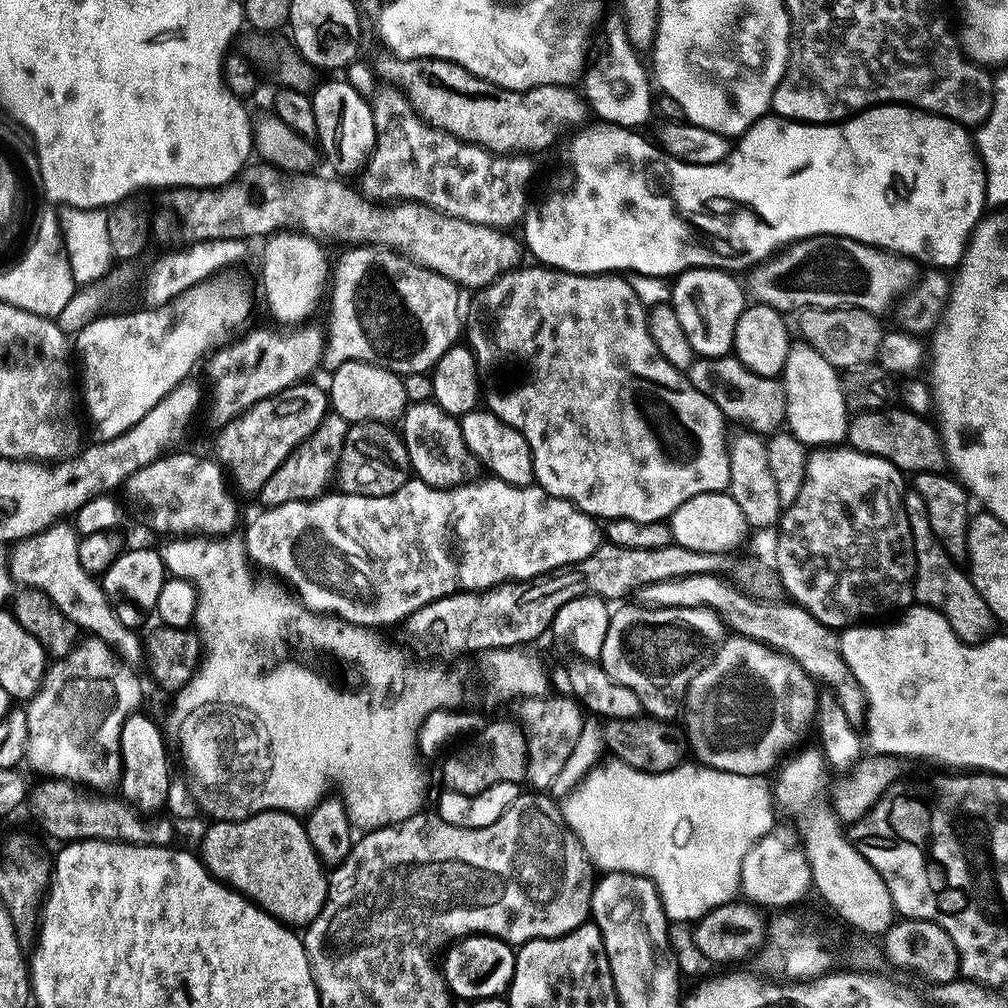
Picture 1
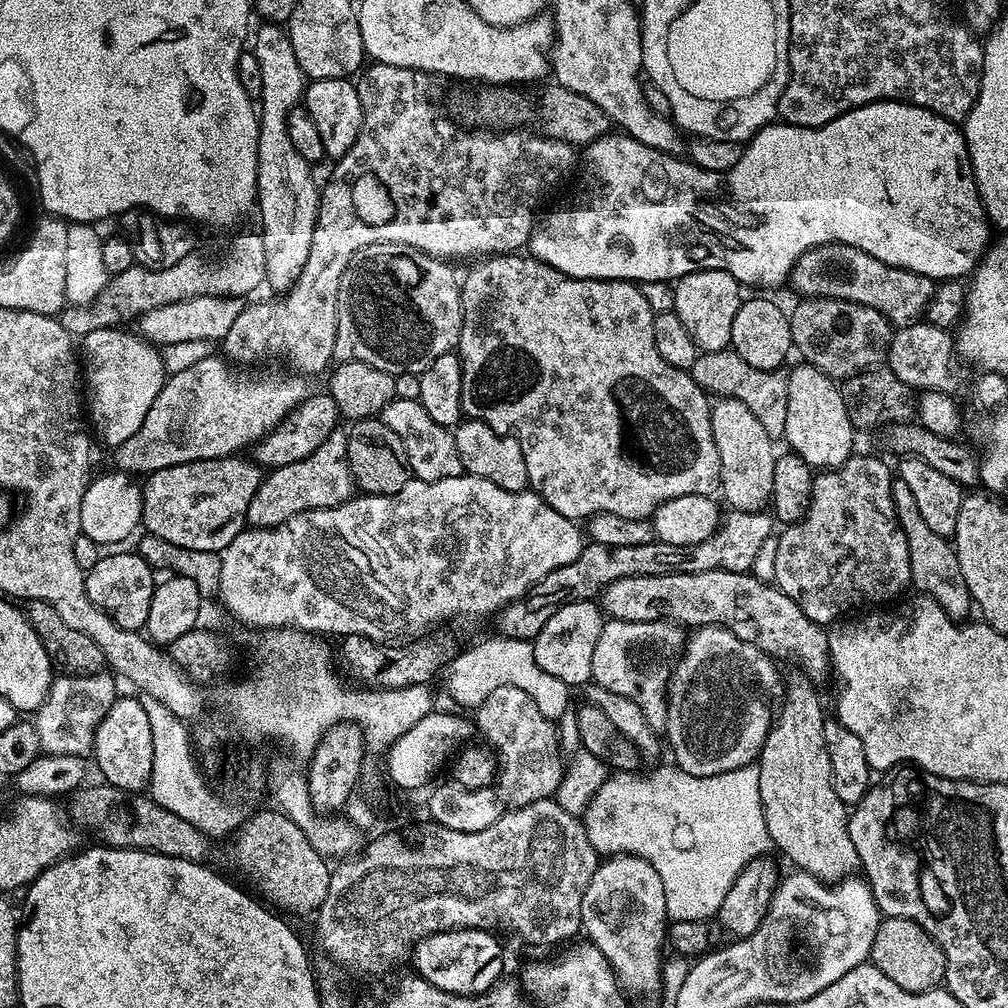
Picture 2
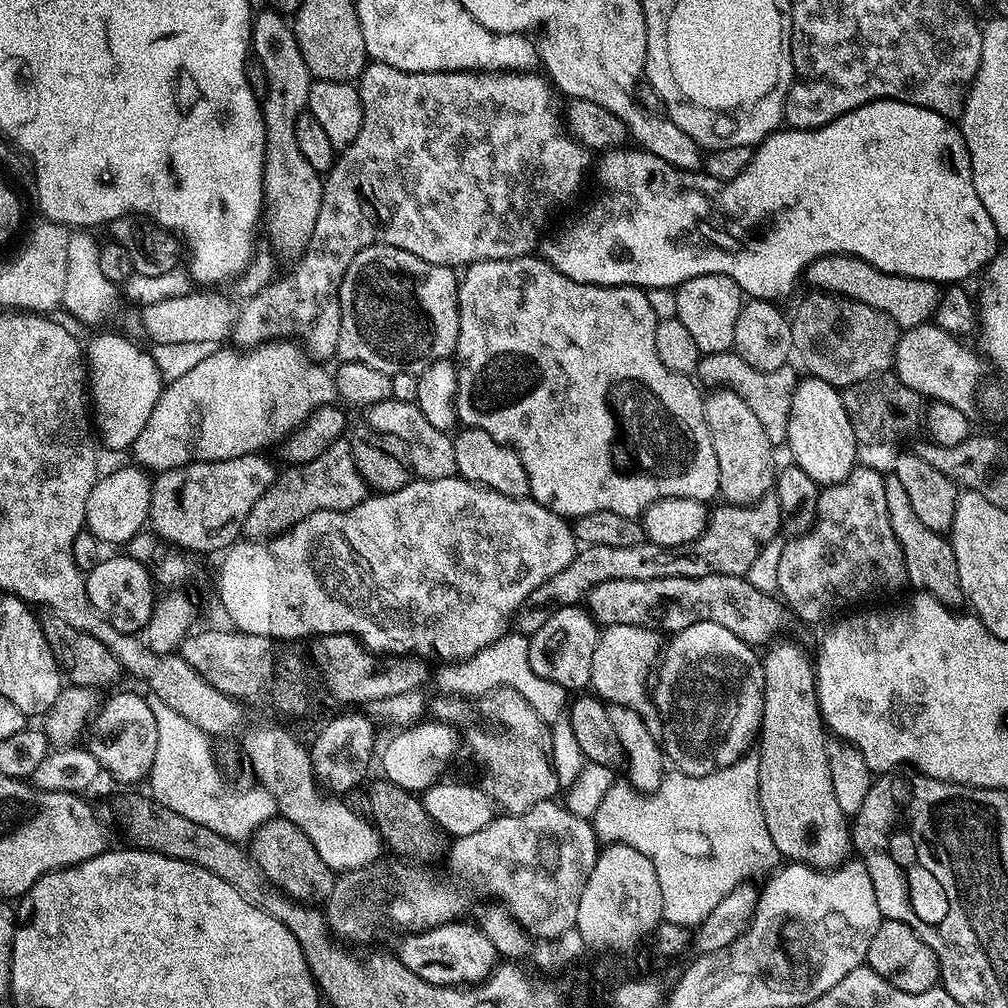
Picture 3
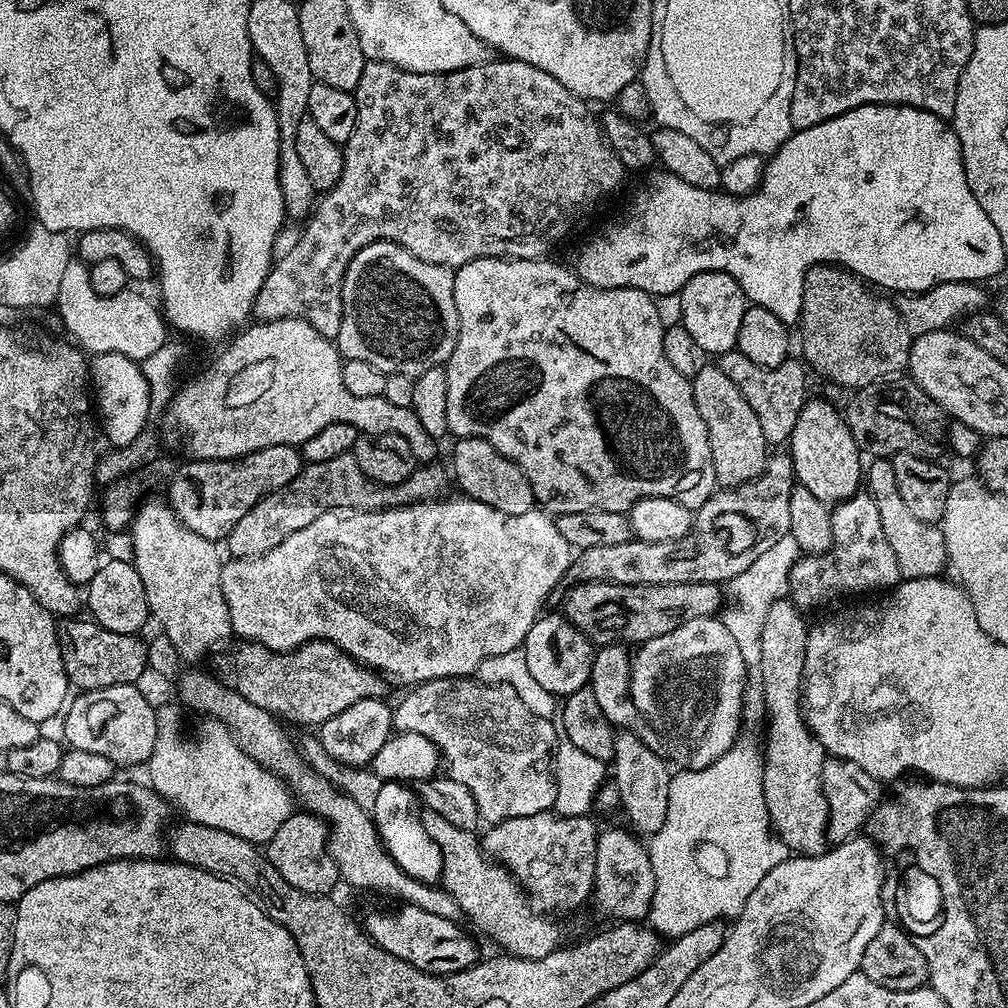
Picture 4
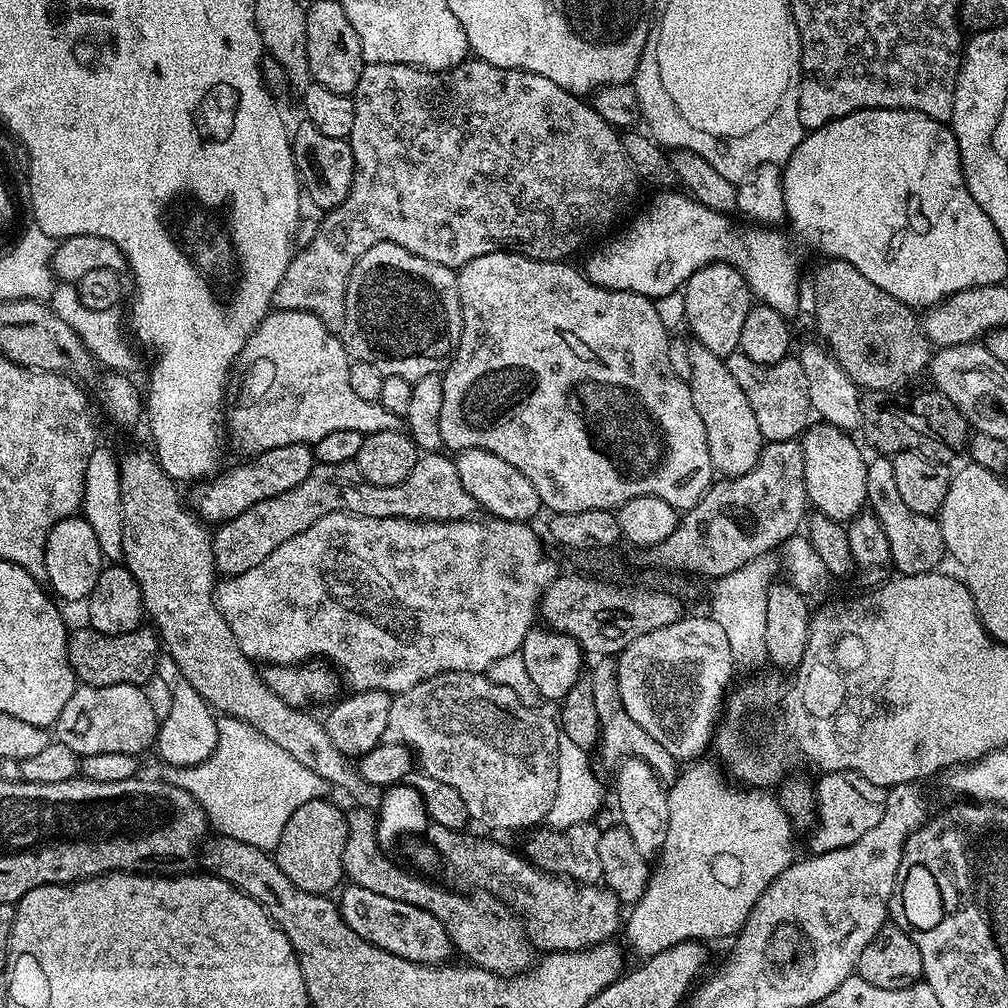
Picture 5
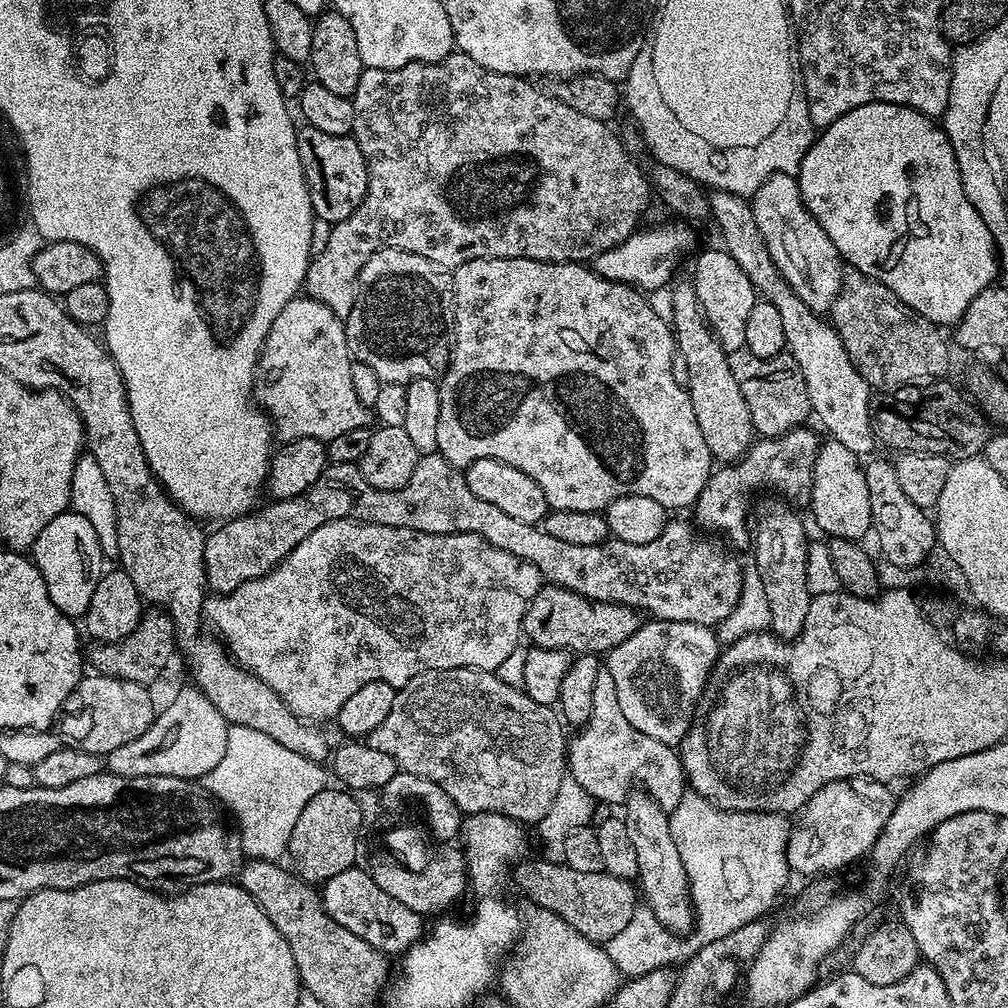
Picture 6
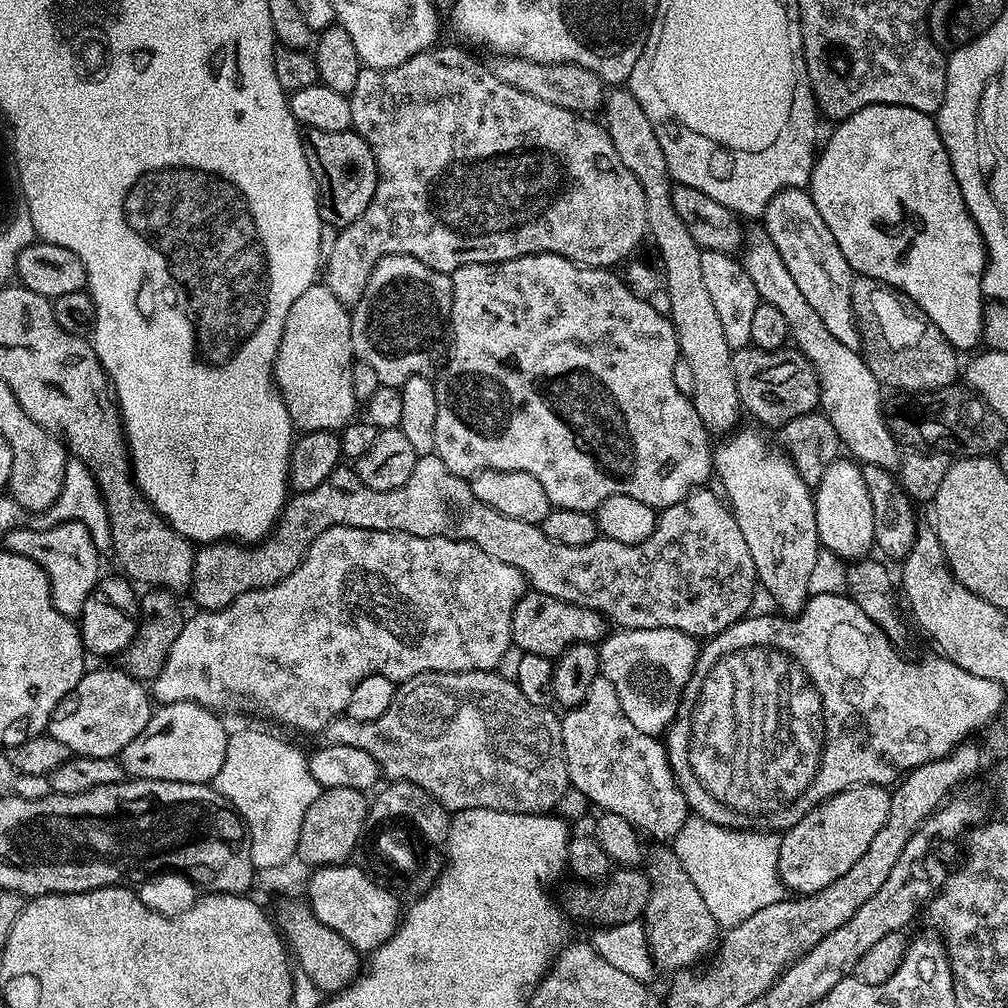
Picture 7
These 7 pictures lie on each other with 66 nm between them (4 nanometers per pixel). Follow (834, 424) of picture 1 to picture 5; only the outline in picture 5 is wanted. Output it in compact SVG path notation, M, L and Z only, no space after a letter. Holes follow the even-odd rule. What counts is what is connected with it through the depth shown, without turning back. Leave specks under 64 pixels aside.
M816 422L803 433L800 440L806 470L804 481L811 507L819 515L841 522L850 522L859 516L868 499L866 456L860 453L859 446L848 436L851 435L843 428Z

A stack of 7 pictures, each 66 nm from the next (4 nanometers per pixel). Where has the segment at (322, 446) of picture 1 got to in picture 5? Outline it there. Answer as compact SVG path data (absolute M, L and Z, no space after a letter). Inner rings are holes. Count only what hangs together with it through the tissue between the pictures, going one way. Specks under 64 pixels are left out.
M425 452L419 457L410 475L397 488L379 488L366 478L362 478L362 470L358 470L355 462L351 464L317 464L313 463L310 474L294 490L286 490L286 494L278 494L274 498L266 498L254 506L247 508L238 518L230 518L215 529L212 537L214 562L217 573L227 578L246 574L246 570L254 570L258 562L270 558L282 542L290 542L294 534L302 534L302 530L310 530L318 518L326 518L326 514L347 512L350 516L365 516L366 518L402 518L403 520L466 520L475 517L478 505L470 494L466 494L466 486L458 478L455 459L451 455L439 452Z

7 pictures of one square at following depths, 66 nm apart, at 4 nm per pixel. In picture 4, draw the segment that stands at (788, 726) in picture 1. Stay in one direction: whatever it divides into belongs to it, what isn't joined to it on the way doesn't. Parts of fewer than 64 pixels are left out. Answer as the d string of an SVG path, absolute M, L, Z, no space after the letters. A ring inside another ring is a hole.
M716 616L694 618L670 634L645 640L635 649L628 693L642 718L658 734L663 755L673 765L680 764L676 766L684 770L709 768L732 748L741 729L744 675L742 652L722 620Z

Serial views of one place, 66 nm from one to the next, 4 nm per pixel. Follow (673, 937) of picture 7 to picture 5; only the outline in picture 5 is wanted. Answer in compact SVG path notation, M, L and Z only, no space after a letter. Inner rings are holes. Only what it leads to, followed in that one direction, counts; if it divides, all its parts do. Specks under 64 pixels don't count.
M630 756L619 761L616 772L616 804L620 807L622 826L634 838L638 854L652 858L659 853L666 842L670 826L670 806L668 805L668 788L665 781L650 765L637 756Z

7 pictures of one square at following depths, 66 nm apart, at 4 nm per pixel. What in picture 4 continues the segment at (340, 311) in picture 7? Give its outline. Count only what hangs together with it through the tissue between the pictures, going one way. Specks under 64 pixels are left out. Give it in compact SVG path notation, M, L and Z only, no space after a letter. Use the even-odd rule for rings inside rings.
M298 318L256 322L233 335L226 347L228 349L197 380L181 388L179 385L172 398L172 424L188 443L187 455L191 459L237 460L239 456L254 454L254 450L266 450L266 446L303 446L318 434L318 430L324 430L334 422L346 422L346 426L354 426L357 433L365 436L398 434L398 438L410 442L410 450L414 450L417 462L437 459L437 437L426 434L422 422L418 422L418 414L414 414L411 407L394 406L384 395L358 398L346 390L346 382L342 382L344 360L340 349L329 337L318 334L310 322Z

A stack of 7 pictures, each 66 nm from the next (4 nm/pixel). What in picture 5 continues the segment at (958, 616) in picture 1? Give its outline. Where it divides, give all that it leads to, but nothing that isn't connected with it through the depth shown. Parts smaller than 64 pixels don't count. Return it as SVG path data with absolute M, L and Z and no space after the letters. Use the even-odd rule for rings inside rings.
M876 454L867 461L866 501L872 515L878 518L882 530L886 534L886 542L890 544L891 567L901 576L935 572L941 567L940 559L945 559L946 549L940 521L936 516L914 514L906 502L902 502L898 494L898 486L894 479L894 466L891 459L884 454Z

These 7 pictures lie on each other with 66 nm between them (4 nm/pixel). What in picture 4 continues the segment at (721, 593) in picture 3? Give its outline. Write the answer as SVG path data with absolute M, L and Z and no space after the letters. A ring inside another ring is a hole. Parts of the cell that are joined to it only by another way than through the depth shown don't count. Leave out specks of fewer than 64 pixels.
M586 582L573 584L567 590L569 592L564 596L562 615L596 646L611 644L615 640L639 646L650 638L670 634L675 628L694 618L716 616L722 608L722 588L718 584Z

